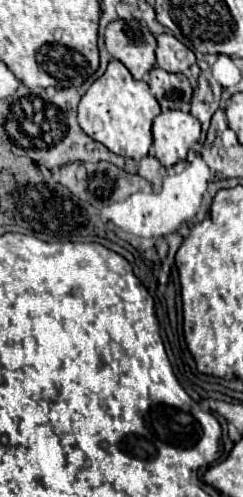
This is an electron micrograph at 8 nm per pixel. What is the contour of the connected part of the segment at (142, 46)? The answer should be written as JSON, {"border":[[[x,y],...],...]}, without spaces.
{"border":[[[112,21],[104,39],[108,53],[122,61],[134,79],[142,79],[156,65],[156,39],[142,21]]]}

